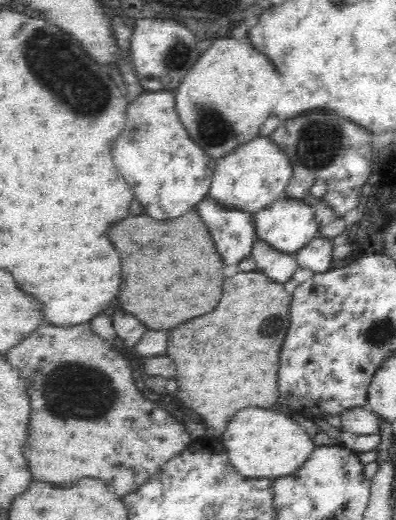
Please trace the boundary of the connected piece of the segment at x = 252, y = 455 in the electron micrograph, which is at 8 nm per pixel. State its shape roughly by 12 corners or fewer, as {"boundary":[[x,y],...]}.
{"boundary":[[237,411],[220,440],[246,480],[286,477],[315,448],[291,415]]}

